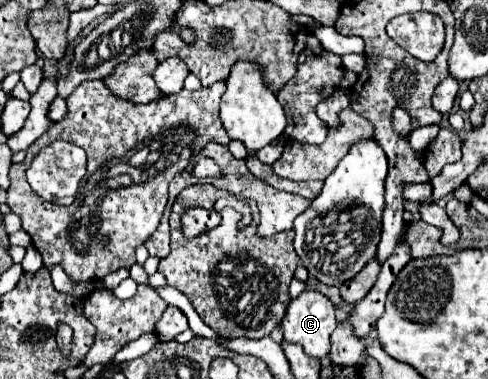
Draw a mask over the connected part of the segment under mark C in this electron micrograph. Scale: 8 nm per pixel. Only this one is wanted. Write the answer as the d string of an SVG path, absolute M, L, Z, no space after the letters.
M303 290L297 298L291 300L287 314L281 322L283 328L283 340L291 342L291 344L299 344L303 346L305 354L309 354L311 358L325 358L329 352L329 336L331 332L337 328L337 320L335 320L335 306L331 304L331 300L327 296L323 296L321 292L315 290Z

